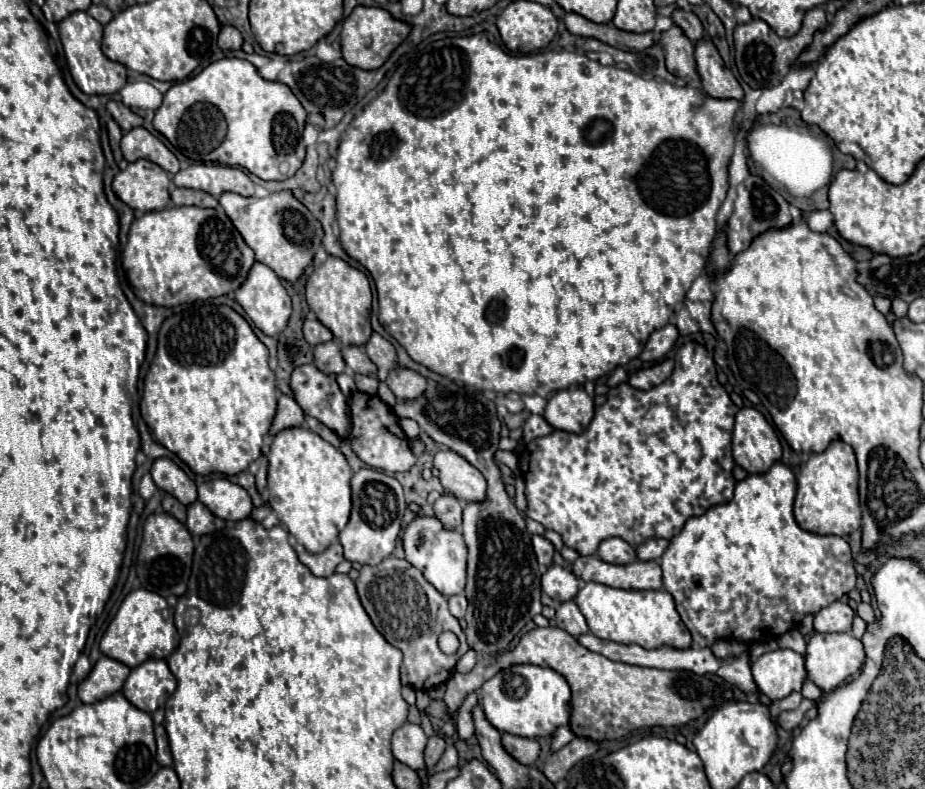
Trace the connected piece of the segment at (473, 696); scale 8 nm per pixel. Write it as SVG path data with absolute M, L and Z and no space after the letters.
M469 693L467 699L463 701L463 705L457 711L457 733L461 739L469 739L475 729L473 729L473 709L477 707L479 699L477 693Z

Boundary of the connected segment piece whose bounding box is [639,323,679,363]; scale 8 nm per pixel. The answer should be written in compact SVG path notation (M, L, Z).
M673 323L665 325L665 327L657 329L657 331L653 331L653 335L649 337L643 353L639 355L641 361L645 361L645 363L661 361L673 349L677 337L679 337L679 331L677 331L677 327Z

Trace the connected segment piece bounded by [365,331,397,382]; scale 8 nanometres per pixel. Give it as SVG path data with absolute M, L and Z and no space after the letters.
M371 333L369 341L365 343L365 353L369 355L369 359L377 365L378 380L385 381L387 373L395 367L397 363L397 355L395 355L395 347L383 339L379 333Z

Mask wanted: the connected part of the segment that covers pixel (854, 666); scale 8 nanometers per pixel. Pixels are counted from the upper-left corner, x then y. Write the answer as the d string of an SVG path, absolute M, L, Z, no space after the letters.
M811 633L807 641L805 651L805 669L807 679L813 681L821 691L829 691L841 683L845 683L849 677L857 675L865 659L865 651L859 639L855 639L851 633Z

